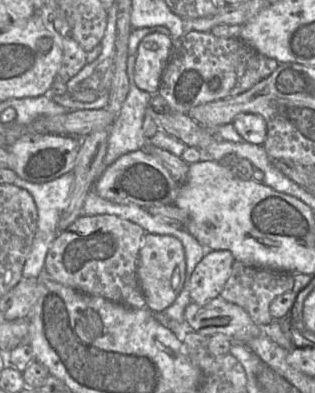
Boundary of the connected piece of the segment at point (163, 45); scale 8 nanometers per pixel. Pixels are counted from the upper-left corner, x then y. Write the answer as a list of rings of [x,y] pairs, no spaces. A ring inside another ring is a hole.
[[[158,32],[148,34],[140,41],[134,66],[134,82],[139,89],[152,95],[157,93],[172,49],[171,38]]]

